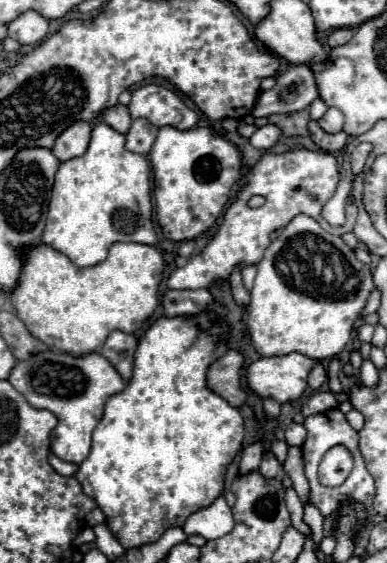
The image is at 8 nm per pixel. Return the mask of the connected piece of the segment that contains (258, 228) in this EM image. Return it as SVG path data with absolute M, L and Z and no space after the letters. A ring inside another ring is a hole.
M298 148L294 152L286 154L266 154L248 174L248 184L240 190L238 198L232 202L232 206L224 214L224 222L218 228L216 236L210 240L210 244L204 248L200 256L194 256L188 260L186 266L176 268L168 276L168 288L206 288L214 280L228 278L230 272L238 262L244 264L258 264L264 256L264 250L268 248L268 236L270 232L284 228L294 216L308 214L322 224L330 234L342 236L346 232L352 232L354 224L348 218L344 226L330 226L322 216L320 210L330 200L330 196L336 190L338 184L338 160L322 150L308 150ZM252 196L264 196L266 202L260 208L248 206L248 200Z

